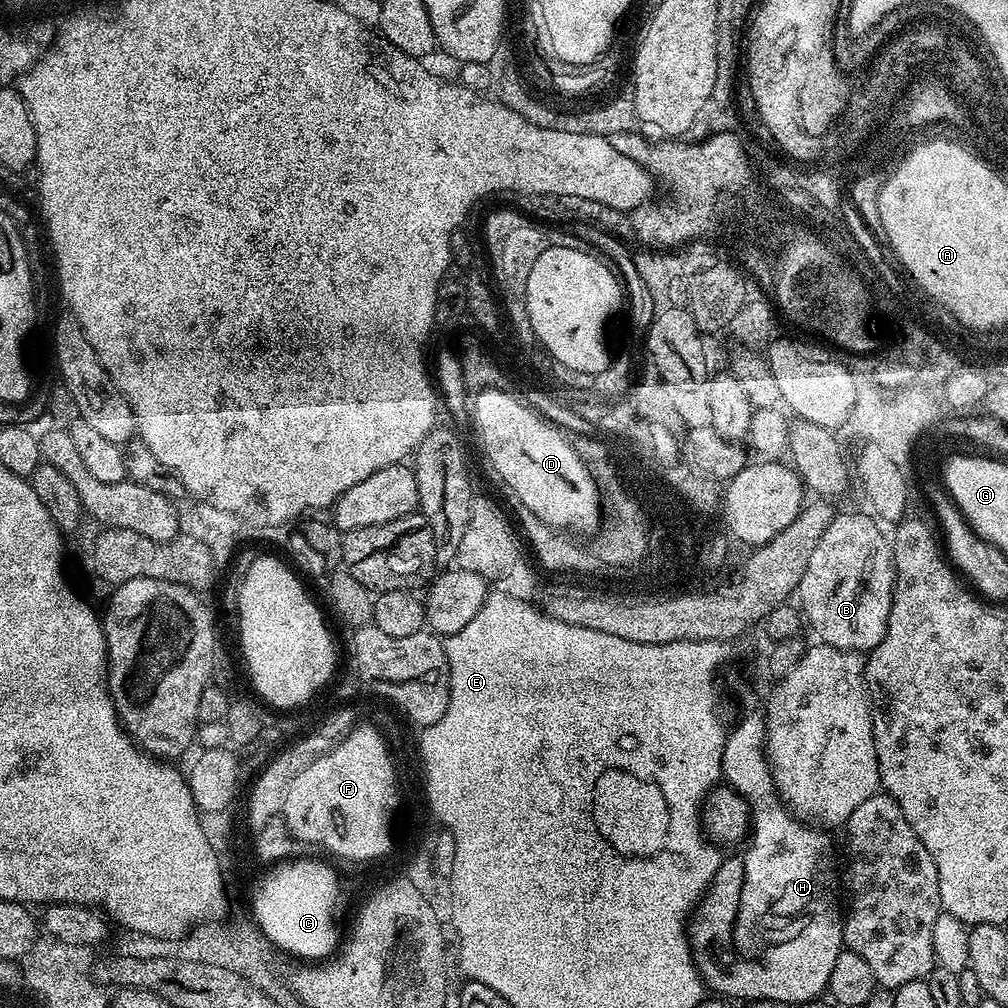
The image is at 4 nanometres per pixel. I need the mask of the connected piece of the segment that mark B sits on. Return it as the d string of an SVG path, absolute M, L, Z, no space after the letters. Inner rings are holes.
M841 511L832 519L830 526L826 526L826 534L818 538L814 554L810 554L806 574L802 574L802 582L798 589L798 597L800 596L798 604L807 627L812 627L820 635L817 637L823 643L861 654L871 652L878 646L878 642L882 642L890 618L892 589L896 586L896 571L892 565L892 546L889 537L886 532L884 536L883 530L879 528L881 525L871 515L868 516L863 516L860 512Z

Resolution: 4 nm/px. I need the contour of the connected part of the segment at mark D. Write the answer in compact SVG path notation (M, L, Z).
M488 392L480 396L478 406L470 408L470 420L476 423L476 432L484 443L484 456L500 475L501 482L512 488L511 495L542 522L575 534L587 526L588 520L601 519L599 491L593 490L592 480L580 468L580 460L572 456L572 448L552 428L540 424L537 416L528 416L516 400L500 396L500 392Z

